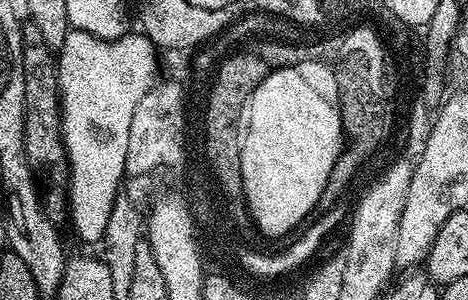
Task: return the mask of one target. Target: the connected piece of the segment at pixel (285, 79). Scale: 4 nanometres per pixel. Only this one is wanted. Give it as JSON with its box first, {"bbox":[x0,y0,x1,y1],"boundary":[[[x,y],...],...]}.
{"bbox":[240,67,345,235],"boundary":[[[284,67],[278,68],[274,73],[267,74],[261,81],[261,85],[257,85],[257,89],[251,94],[251,102],[249,104],[249,114],[245,119],[245,130],[241,135],[243,148],[240,153],[240,173],[243,178],[243,197],[247,213],[252,224],[259,226],[259,231],[263,235],[287,235],[307,214],[315,211],[318,198],[321,197],[322,190],[325,189],[326,182],[329,181],[330,170],[333,169],[334,162],[337,161],[342,149],[345,146],[345,136],[342,128],[342,117],[338,106],[330,98],[314,92],[308,87],[303,87],[301,78],[297,77],[289,69]]]}

